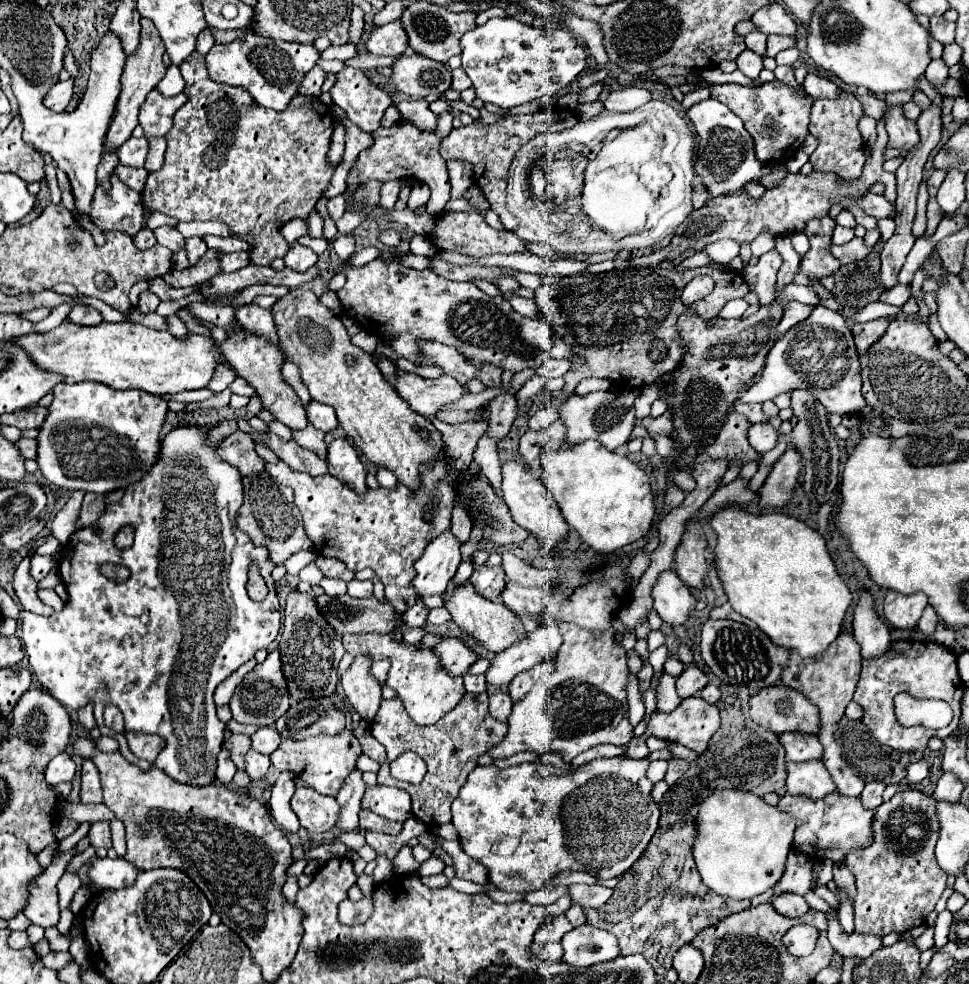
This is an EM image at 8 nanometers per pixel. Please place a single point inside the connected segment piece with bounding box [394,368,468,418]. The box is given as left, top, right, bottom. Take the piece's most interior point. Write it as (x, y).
(425, 395)

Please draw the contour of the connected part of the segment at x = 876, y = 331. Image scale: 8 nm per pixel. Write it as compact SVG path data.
M878 318L878 320L872 320L872 322L854 324L852 332L854 332L858 352L866 352L874 342L878 342L878 336L882 336L886 332L888 322L890 322L890 318Z

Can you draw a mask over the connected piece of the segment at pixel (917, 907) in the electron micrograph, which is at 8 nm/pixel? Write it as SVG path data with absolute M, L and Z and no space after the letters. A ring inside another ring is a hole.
M916 790L896 792L890 802L884 802L876 808L874 844L870 844L870 848L862 848L860 852L850 852L850 856L846 858L846 866L856 876L858 888L858 894L854 898L854 926L858 934L902 934L924 924L928 914L934 910L940 894L946 888L946 872L942 872L934 856L934 846L938 840L938 818L934 808L936 800Z

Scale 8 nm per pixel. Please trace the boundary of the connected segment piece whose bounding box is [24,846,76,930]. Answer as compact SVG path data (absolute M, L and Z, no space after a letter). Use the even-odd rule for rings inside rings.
M76 846L62 852L46 868L46 872L34 884L30 884L30 898L28 898L28 904L24 908L24 914L32 920L32 924L36 924L44 930L50 926L56 926L60 920L56 884L62 878L62 874L66 872L66 866L74 858L74 854L76 854Z

